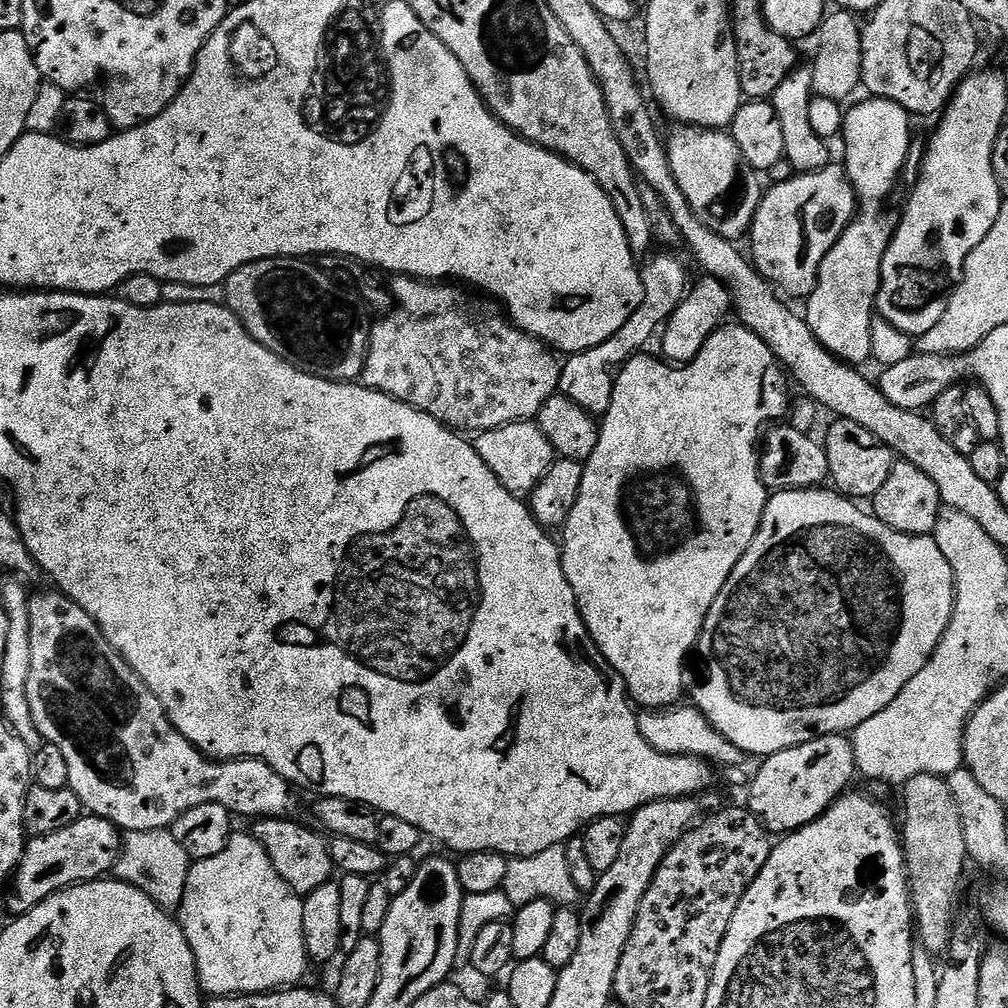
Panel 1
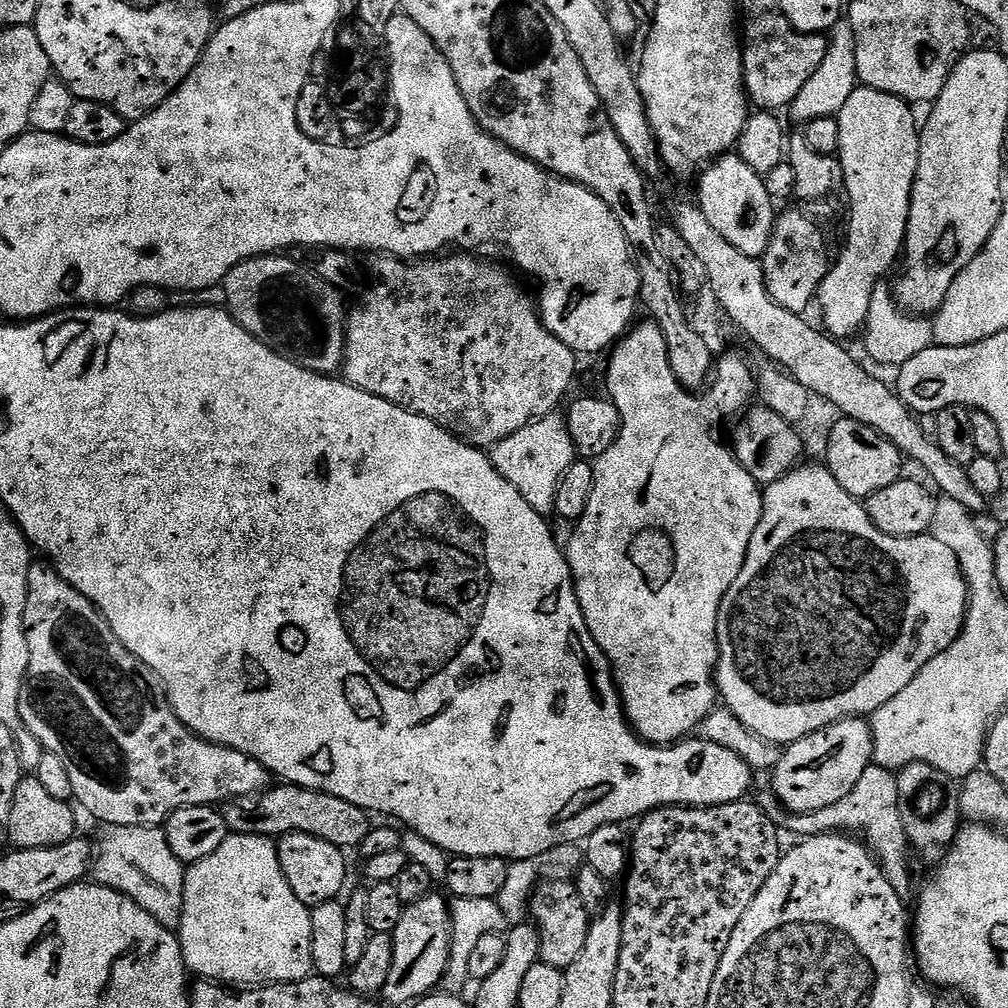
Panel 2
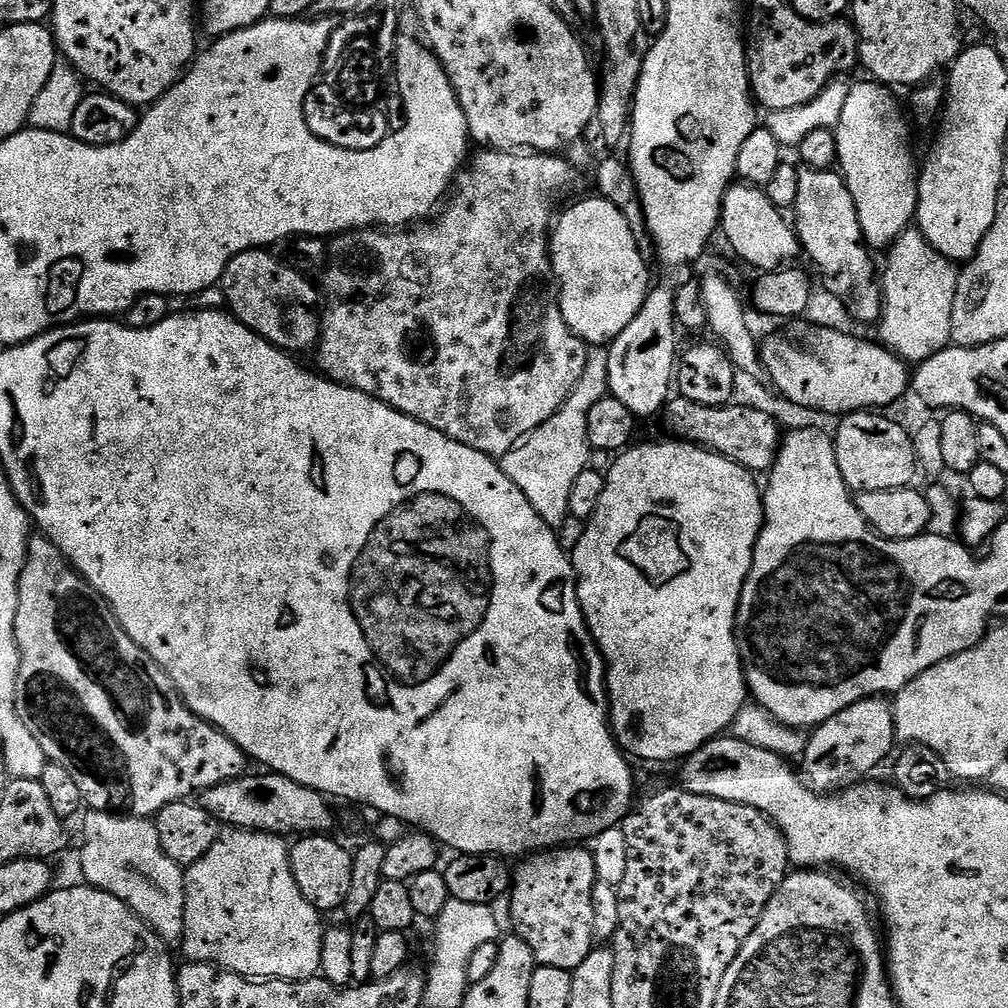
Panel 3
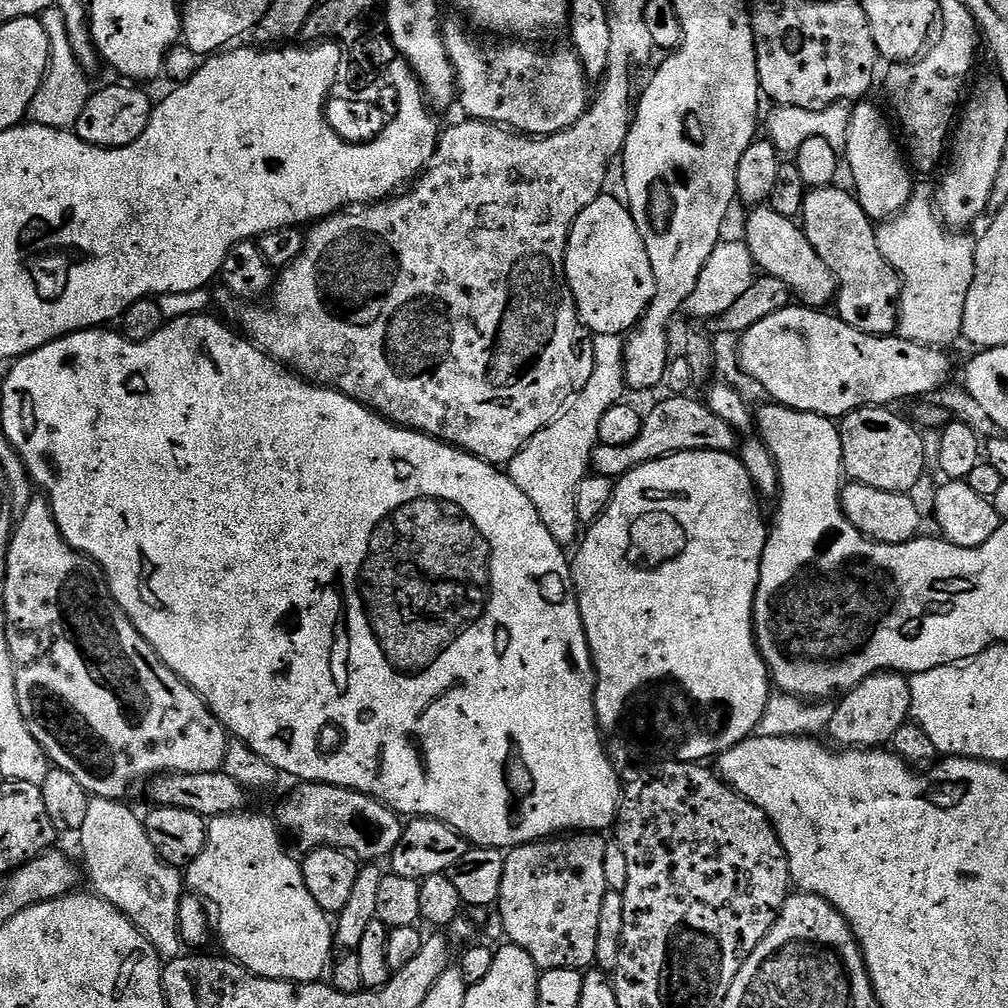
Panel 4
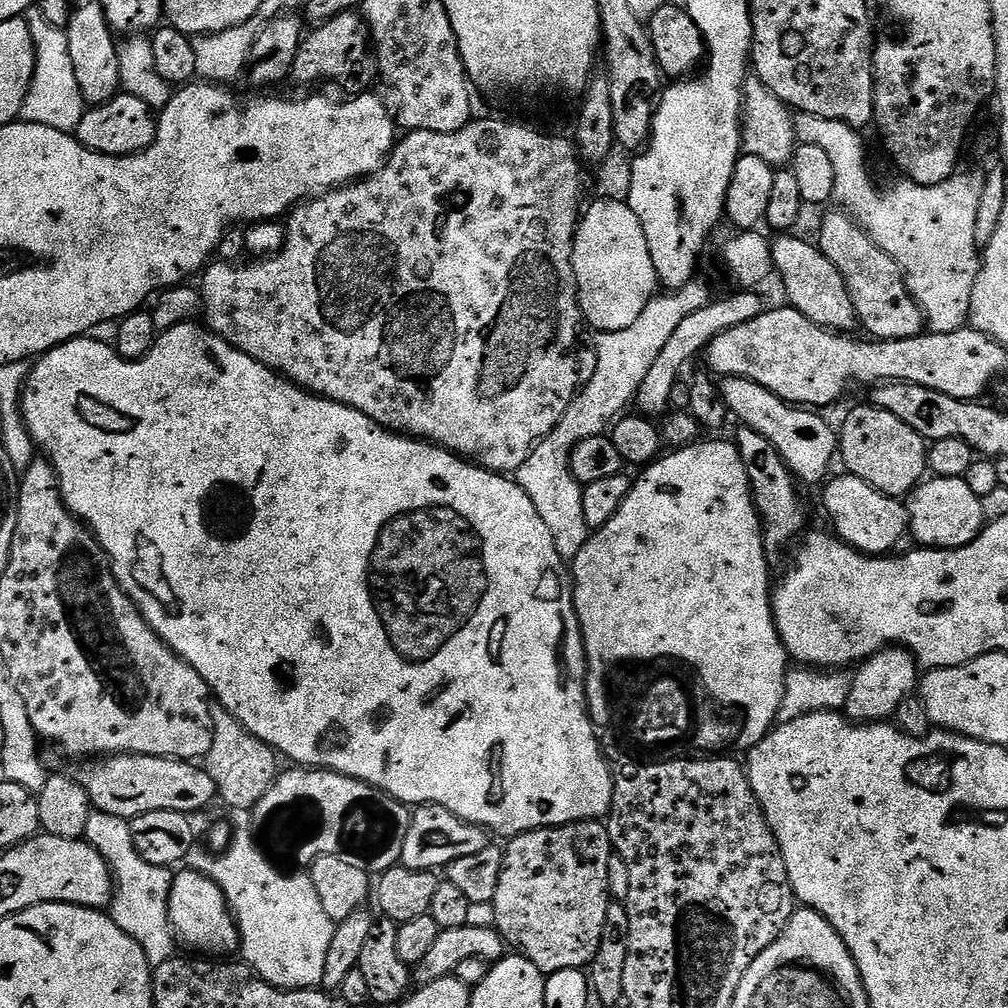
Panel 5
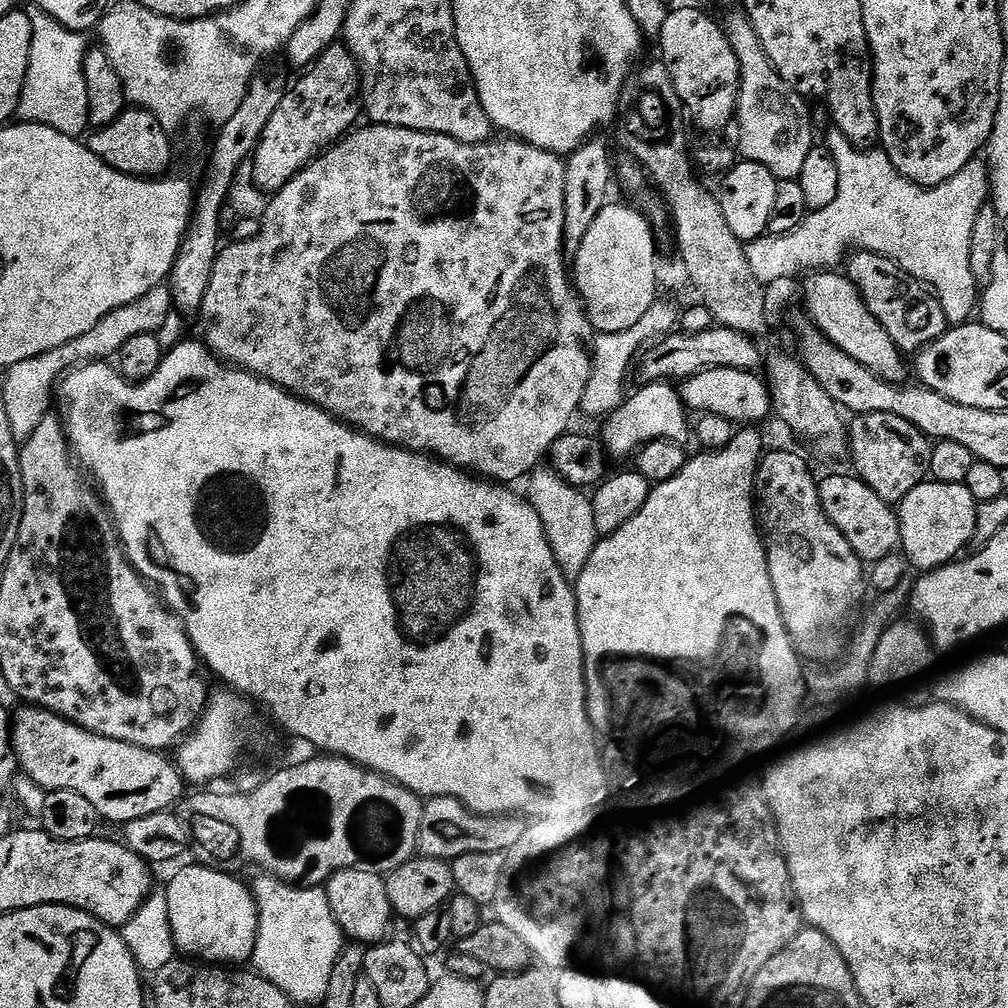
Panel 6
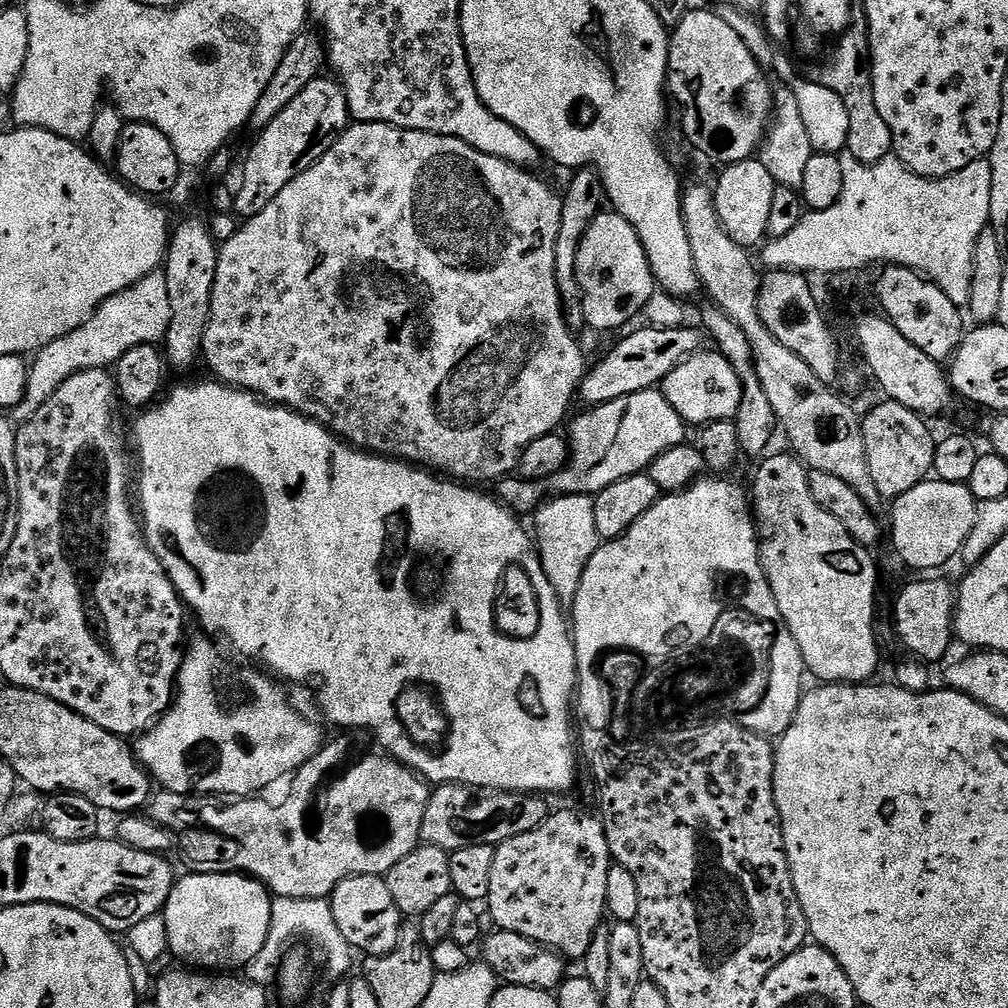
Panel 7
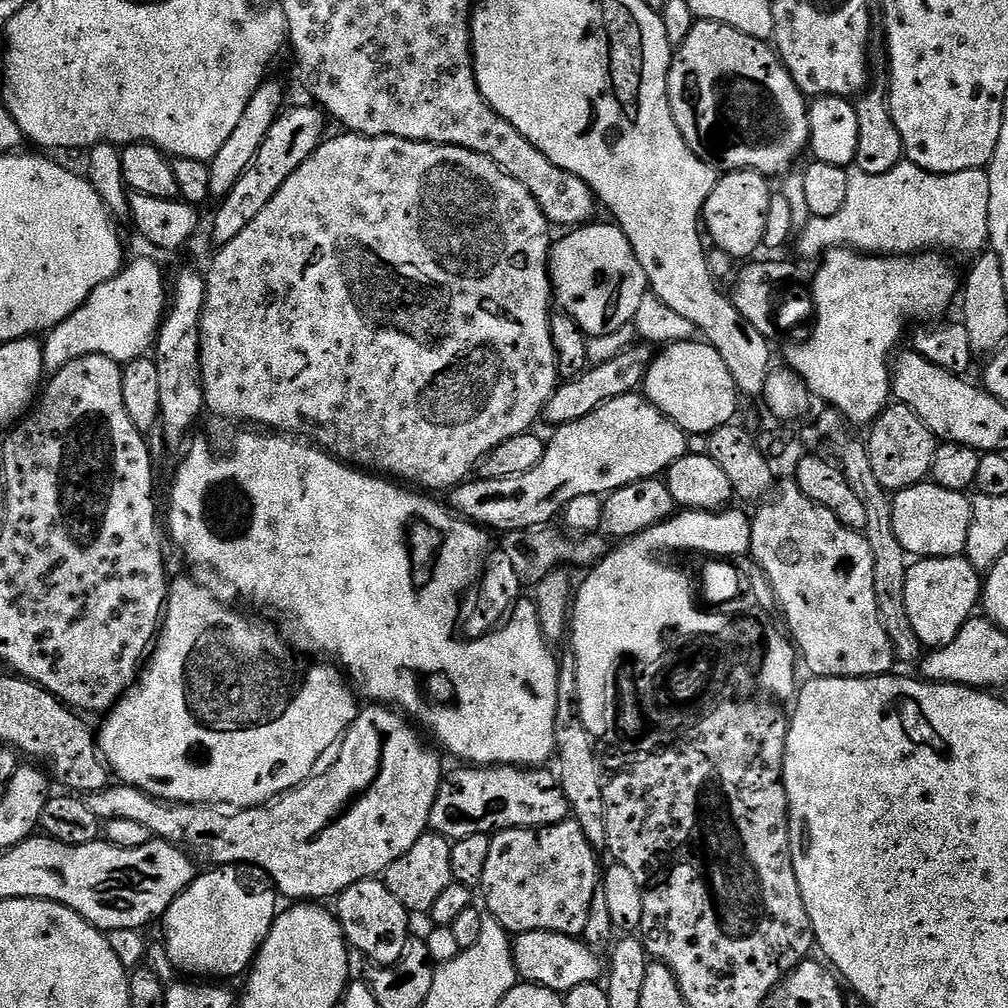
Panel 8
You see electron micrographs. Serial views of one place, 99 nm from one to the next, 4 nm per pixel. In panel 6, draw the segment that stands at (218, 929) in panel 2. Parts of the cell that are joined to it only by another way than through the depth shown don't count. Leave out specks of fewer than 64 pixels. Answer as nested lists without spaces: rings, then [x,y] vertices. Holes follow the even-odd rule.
[[[267,874],[257,876],[260,877],[250,884],[251,896],[256,900],[257,914],[256,945],[250,961],[251,967],[257,976],[278,986],[284,996],[291,998],[293,1005],[323,1005],[334,962],[338,960],[338,954],[346,943],[344,931],[332,917],[327,891],[320,886],[297,886]]]

